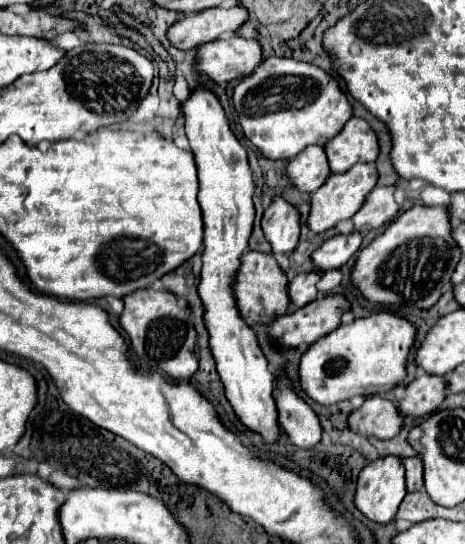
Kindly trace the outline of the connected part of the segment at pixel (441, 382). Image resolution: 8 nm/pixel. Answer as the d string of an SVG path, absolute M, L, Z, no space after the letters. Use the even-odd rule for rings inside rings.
M421 375L405 387L405 397L399 401L403 417L425 417L439 409L445 399L445 379L437 375Z

